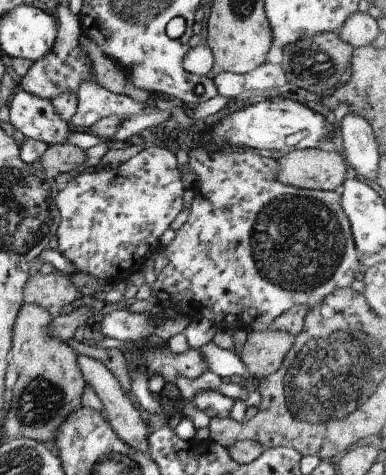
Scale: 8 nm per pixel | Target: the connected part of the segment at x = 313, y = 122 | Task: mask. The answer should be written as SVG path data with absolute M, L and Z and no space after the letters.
M289 98L263 100L226 116L214 126L210 136L213 143L222 147L223 143L249 147L249 149L271 149L288 154L293 150L319 148L325 141L331 140L332 125L325 117L311 110L307 104Z

